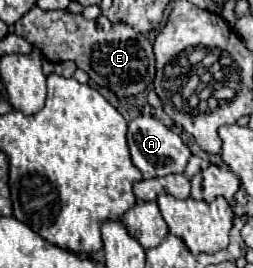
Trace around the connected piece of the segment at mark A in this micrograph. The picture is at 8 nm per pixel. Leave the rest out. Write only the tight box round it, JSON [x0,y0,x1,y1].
[127,117,191,179]

